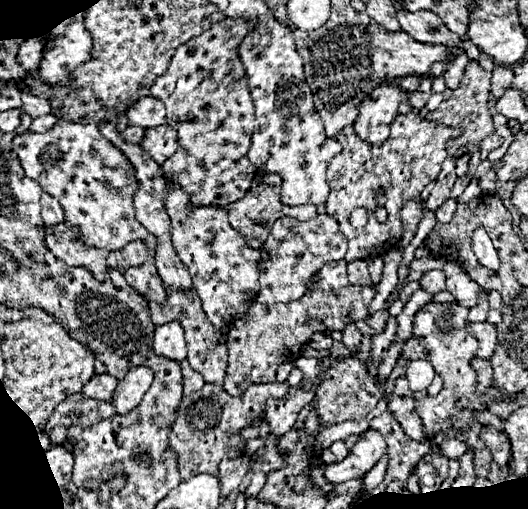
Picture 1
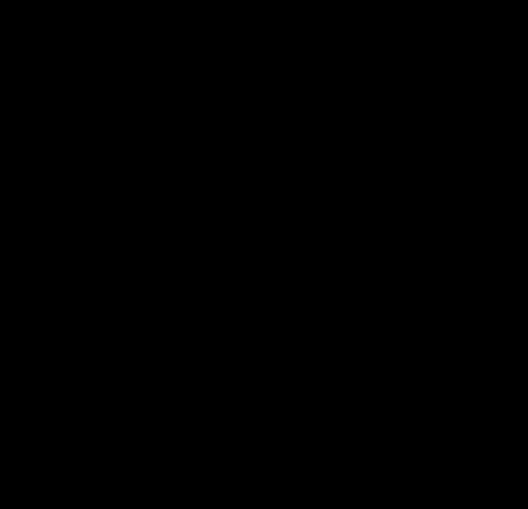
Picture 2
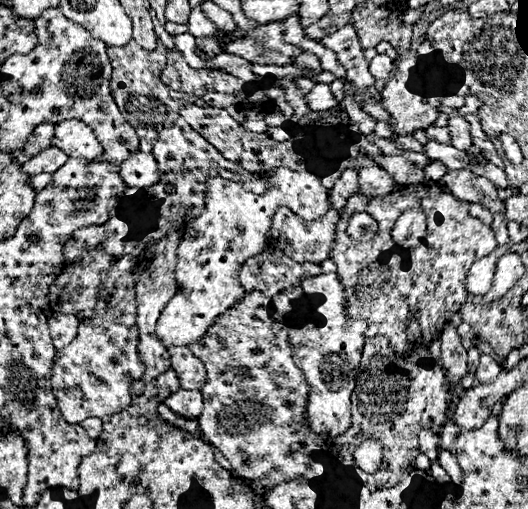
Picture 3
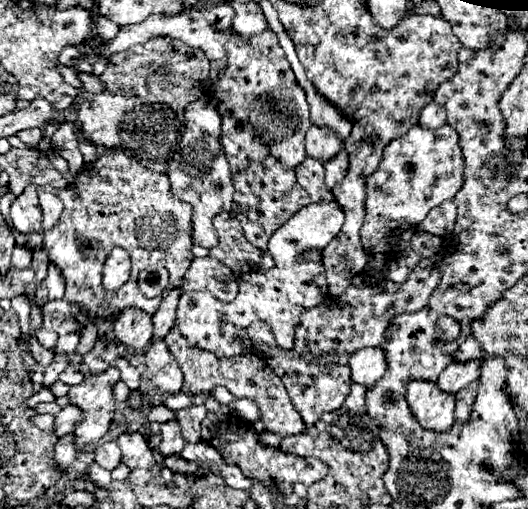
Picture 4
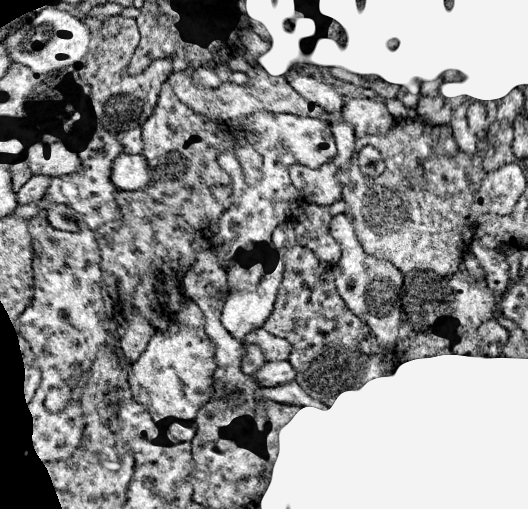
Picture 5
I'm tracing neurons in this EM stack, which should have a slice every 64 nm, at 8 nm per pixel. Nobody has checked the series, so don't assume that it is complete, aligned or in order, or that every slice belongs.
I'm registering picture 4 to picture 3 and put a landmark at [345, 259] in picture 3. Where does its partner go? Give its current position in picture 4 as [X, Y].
[175, 253]

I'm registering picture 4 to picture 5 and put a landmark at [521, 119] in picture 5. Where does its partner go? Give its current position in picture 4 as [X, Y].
[1, 267]

